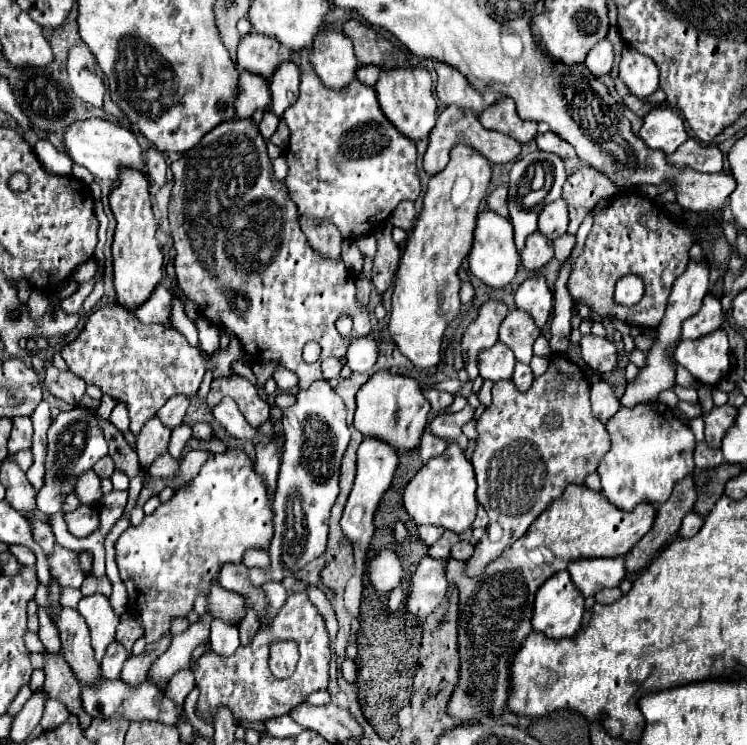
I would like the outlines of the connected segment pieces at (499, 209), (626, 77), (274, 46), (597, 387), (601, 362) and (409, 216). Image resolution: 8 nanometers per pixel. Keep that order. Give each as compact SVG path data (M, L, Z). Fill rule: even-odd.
M499 186L497 190L493 190L487 198L487 204L493 212L497 212L503 218L509 218L509 208L507 208L507 188Z
M633 48L623 50L619 78L627 84L629 92L639 98L647 98L659 88L659 68L651 58L641 56Z
M249 32L239 42L237 68L259 74L263 78L271 78L271 74L281 64L279 48L281 48L281 44L275 38Z
M607 382L591 384L591 408L593 408L593 416L597 420L601 420L603 424L607 424L609 418L613 418L617 414L617 410L621 408L619 400L615 398L615 394Z
M583 336L581 338L581 356L589 368L599 374L611 372L617 364L617 348L611 340L601 336Z
M401 202L397 206L397 210L393 210L393 214L389 216L389 222L393 226L403 228L403 230L409 230L413 226L413 220L415 220L415 206L413 206L413 202Z

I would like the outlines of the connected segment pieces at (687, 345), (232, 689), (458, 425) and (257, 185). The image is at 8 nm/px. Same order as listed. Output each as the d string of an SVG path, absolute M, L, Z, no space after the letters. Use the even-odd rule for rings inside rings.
M715 330L697 340L681 340L675 350L675 360L701 384L715 386L731 372L727 332Z
M289 594L273 624L269 628L261 628L249 646L237 648L237 652L229 658L215 652L207 652L201 656L195 668L195 684L201 688L197 700L197 712L201 714L197 716L211 722L217 706L229 706L235 720L245 718L247 722L265 722L269 718L289 714L289 710L301 704L311 692L327 688L329 658L329 636L323 616L311 604L307 594ZM273 640L295 640L301 654L297 670L285 680L277 680L269 670L269 646Z
M467 404L461 412L455 412L455 414L439 414L433 418L433 422L429 424L429 430L431 434L447 440L447 442L453 442L457 436L461 436L461 428L473 420L475 416L475 410Z
M253 118L247 120L233 120L233 122L223 122L221 126L215 126L209 134L205 134L205 138L201 138L201 142L197 146L193 146L193 150L187 150L183 154L183 158L179 158L173 166L173 176L175 176L175 186L171 192L171 204L169 204L169 222L171 222L171 236L173 236L173 246L175 246L175 272L177 272L177 282L181 286L181 290L185 292L187 298L195 300L199 304L199 312L213 322L215 326L223 326L223 328L231 328L235 332L235 336L239 338L245 354L261 360L261 362L279 362L281 366L293 370L299 376L299 388L309 388L315 380L323 378L321 374L321 362L327 356L337 356L343 358L347 352L347 344L353 336L365 336L371 332L371 314L367 308L363 308L357 302L357 286L355 286L355 276L347 270L347 266L343 264L343 260L333 260L333 258L325 258L321 256L317 250L313 250L305 238L305 234L299 228L299 212L295 202L289 198L289 190L285 190L285 182L283 180L275 180L273 178L273 168L271 168L271 160L267 156L267 142L261 136L257 124L253 122ZM341 314L351 314L353 316L353 332L351 336L343 338L337 328L335 328L335 320ZM315 340L321 346L321 356L315 364L307 364L301 358L303 346Z

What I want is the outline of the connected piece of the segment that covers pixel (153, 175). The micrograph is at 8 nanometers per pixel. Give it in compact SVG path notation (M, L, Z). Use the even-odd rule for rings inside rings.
M151 148L147 152L149 156L149 162L147 162L147 176L161 188L165 184L165 170L167 170L167 164L165 164L165 158L159 150Z

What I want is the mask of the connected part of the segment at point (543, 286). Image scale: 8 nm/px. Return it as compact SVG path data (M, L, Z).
M539 274L535 278L527 278L515 292L515 304L519 310L525 310L533 316L539 328L545 326L553 312L553 292L549 290L545 278Z

